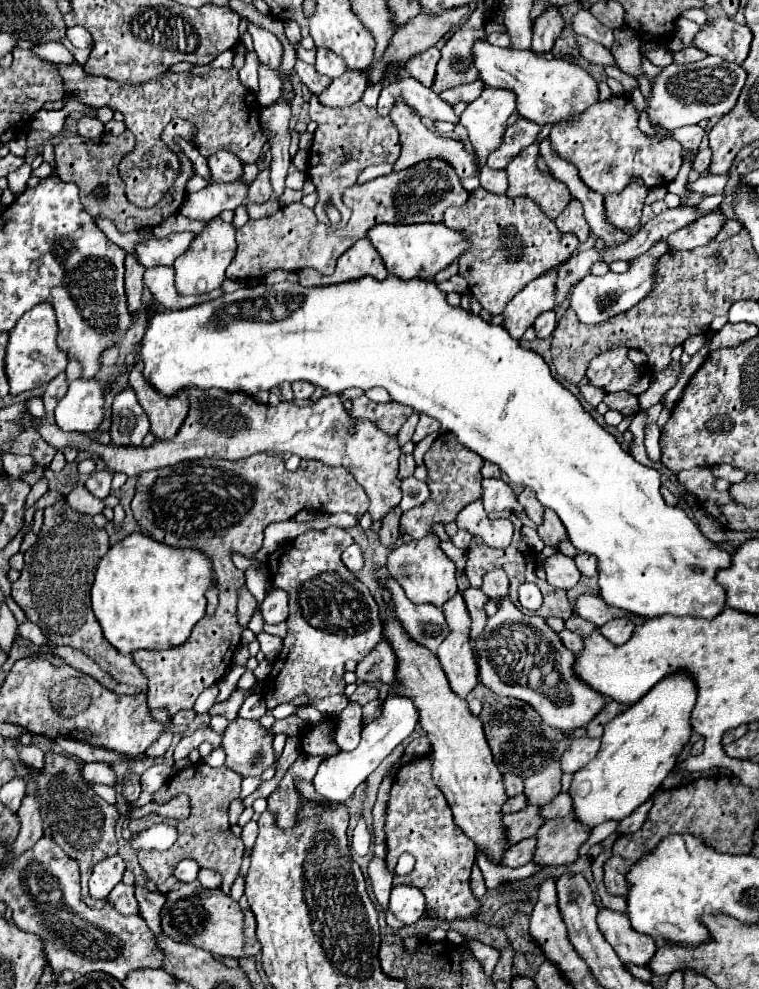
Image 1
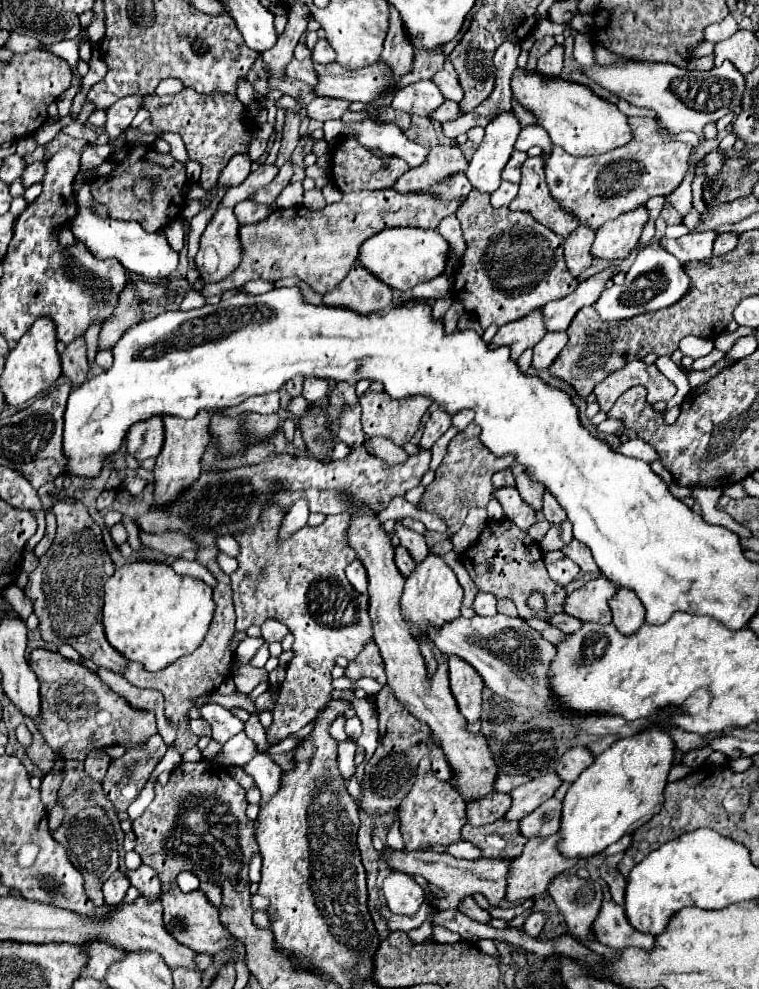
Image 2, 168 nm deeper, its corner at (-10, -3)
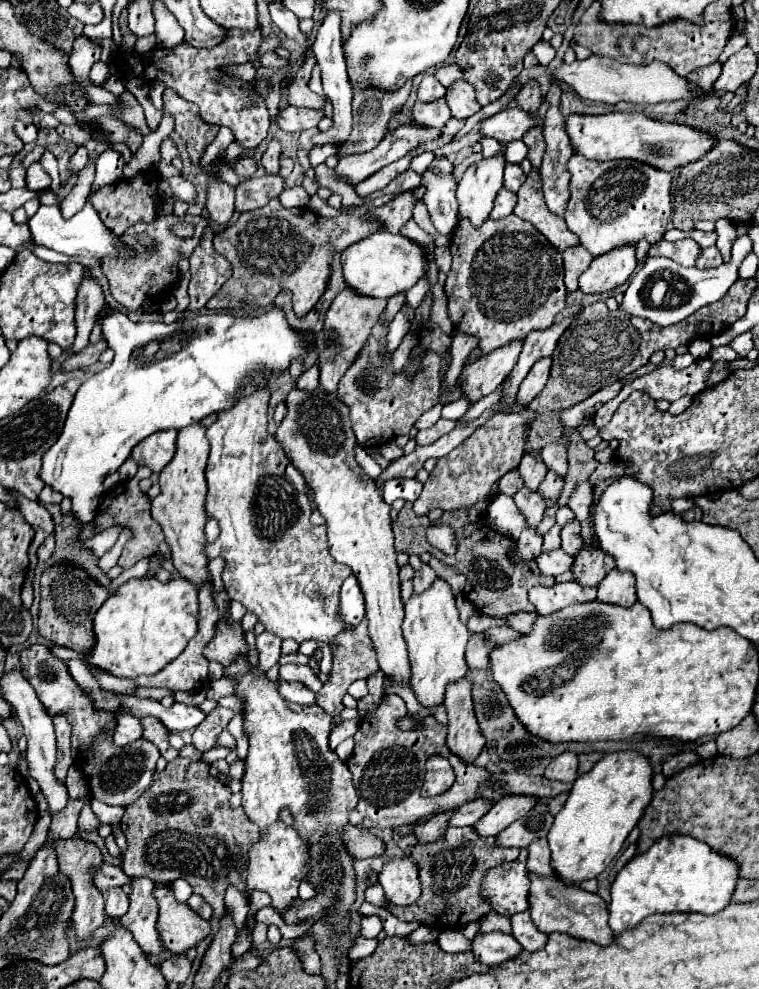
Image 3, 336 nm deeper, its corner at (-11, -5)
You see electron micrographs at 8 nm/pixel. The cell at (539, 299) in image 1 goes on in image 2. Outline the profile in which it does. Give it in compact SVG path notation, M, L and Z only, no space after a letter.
M534 310L536 314L528 314L522 322L510 322L502 326L496 336L490 340L490 348L510 346L510 358L516 360L526 348L532 348L542 340L546 328L542 326L542 310Z

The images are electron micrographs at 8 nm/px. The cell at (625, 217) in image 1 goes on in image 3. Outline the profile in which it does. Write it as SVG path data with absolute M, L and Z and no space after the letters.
M625 244L623 248L615 248L615 252L605 252L603 256L593 258L593 264L587 268L587 272L581 274L579 278L579 290L583 292L605 292L605 290L613 290L617 286L621 286L623 282L629 280L629 276L633 274L637 266L635 260L635 244Z

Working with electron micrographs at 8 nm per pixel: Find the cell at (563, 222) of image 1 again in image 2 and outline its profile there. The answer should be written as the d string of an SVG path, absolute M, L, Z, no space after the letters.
M578 226L578 230L564 240L566 266L574 278L578 278L592 264L590 258L592 242L594 242L594 232L586 230L586 226Z

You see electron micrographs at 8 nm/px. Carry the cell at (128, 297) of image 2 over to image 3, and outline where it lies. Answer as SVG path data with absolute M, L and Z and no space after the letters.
M99 340L99 342L95 342L95 344L89 344L85 350L69 356L69 358L63 362L63 368L65 368L65 370L75 370L75 368L91 366L91 364L97 362L97 358L99 358L99 354L101 354L103 350L107 350L107 342L103 342L103 340Z

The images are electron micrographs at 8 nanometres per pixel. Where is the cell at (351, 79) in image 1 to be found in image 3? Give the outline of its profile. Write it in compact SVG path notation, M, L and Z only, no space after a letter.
M287 106L285 110L279 110L277 122L279 122L279 128L285 132L301 132L307 128L315 128L323 116L325 116L323 110Z

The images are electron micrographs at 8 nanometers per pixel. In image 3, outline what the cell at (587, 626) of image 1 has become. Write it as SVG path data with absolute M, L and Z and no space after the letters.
M519 612L519 614L513 614L513 616L507 616L509 618L509 624L519 630L519 632L531 632L533 628L533 622L535 618L539 618L537 612Z

